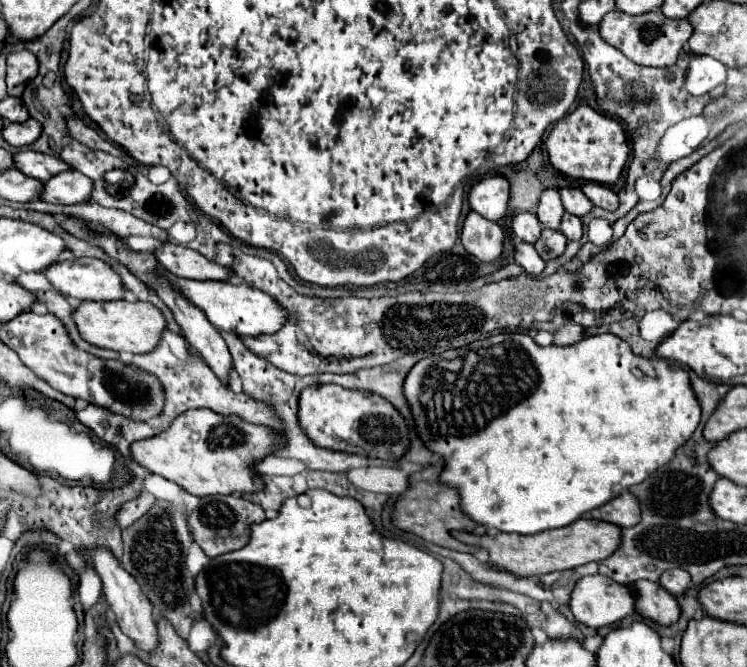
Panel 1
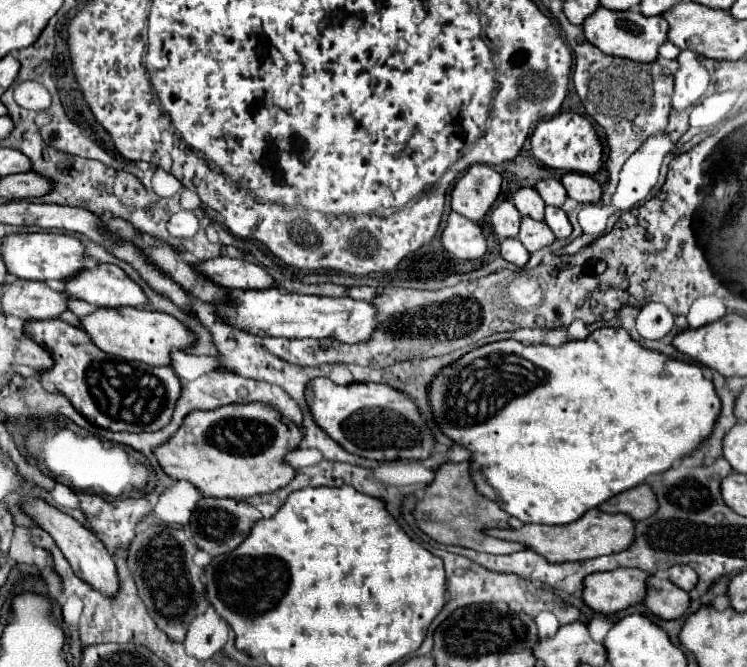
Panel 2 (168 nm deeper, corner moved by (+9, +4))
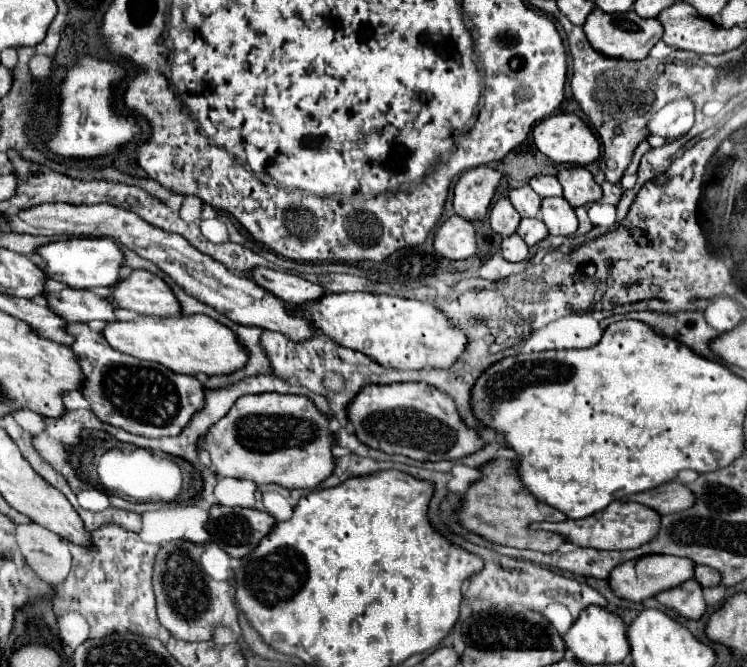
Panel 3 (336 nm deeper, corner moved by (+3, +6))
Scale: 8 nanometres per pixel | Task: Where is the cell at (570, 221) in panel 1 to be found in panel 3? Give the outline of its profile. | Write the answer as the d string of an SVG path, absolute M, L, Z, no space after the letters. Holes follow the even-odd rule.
M546 198L542 200L542 220L552 236L572 236L578 228L578 218L574 208L566 198Z

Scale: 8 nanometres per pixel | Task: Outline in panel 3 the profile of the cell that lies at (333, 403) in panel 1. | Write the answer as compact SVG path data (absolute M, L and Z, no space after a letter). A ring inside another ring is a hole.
M426 382L368 384L346 404L346 416L362 444L412 460L458 460L484 446L476 432L464 426L450 396Z

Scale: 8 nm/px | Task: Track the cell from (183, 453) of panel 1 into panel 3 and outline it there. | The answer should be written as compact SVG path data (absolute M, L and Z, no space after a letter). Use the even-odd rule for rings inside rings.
M268 392L268 394L248 394L248 396L242 396L238 398L238 402L230 408L230 412L218 420L214 424L214 430L210 430L210 436L212 440L216 440L214 446L208 448L210 452L210 464L214 466L214 472L218 476L230 476L230 478L240 478L240 480L252 480L256 482L258 486L264 486L264 484L278 484L282 488L314 488L316 484L320 484L324 478L328 478L334 470L334 456L332 456L332 436L328 432L328 420L316 410L316 406L312 404L312 400L308 400L306 396L294 396L294 394L278 394L278 392Z

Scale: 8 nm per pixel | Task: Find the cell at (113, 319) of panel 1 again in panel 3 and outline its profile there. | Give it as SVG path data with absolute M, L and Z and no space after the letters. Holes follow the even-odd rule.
M138 316L132 322L108 322L104 328L106 342L124 354L140 360L160 362L176 374L230 374L246 364L246 350L224 324L208 316L174 316L150 318Z

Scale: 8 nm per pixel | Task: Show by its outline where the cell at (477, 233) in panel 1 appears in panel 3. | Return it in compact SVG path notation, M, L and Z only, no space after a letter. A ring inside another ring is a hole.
M460 216L448 218L434 238L434 250L450 260L466 260L476 252L476 248L476 230Z

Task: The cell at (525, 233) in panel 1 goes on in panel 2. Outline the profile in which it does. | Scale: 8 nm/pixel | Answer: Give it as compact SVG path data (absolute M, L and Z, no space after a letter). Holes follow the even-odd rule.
M504 200L496 206L496 210L492 210L490 224L498 238L514 238L520 230L520 214L510 200Z

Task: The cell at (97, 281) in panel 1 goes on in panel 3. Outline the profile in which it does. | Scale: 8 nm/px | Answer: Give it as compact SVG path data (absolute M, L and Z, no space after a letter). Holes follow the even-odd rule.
M134 270L128 278L122 278L118 286L110 288L110 302L114 302L118 308L128 308L148 316L180 314L180 304L166 282L146 270Z

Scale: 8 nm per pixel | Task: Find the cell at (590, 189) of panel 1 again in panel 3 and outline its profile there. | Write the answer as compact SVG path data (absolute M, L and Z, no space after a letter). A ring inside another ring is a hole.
M582 166L564 168L558 172L558 180L564 188L564 198L572 208L586 206L592 202L598 202L602 198L602 188L596 184L590 170Z

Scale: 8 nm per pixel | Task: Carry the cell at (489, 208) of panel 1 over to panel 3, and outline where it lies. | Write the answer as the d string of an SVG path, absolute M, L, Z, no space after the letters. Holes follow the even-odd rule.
M490 166L466 170L454 186L454 212L470 222L480 222L496 194L502 174Z

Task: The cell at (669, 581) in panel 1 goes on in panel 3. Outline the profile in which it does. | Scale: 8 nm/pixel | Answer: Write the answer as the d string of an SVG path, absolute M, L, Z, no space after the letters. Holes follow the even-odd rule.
M696 566L694 568L694 580L700 586L716 586L720 582L720 574L708 566Z

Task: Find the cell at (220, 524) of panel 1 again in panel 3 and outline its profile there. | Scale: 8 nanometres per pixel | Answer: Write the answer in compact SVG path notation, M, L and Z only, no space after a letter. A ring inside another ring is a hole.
M214 504L210 508L210 538L232 558L250 554L272 530L274 518L256 508Z

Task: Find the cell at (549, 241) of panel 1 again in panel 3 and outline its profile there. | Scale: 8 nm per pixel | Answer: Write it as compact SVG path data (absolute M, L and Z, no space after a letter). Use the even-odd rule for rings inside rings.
M522 218L518 226L518 236L522 236L522 240L528 246L534 246L548 236L548 230L546 230L546 224L538 218Z

